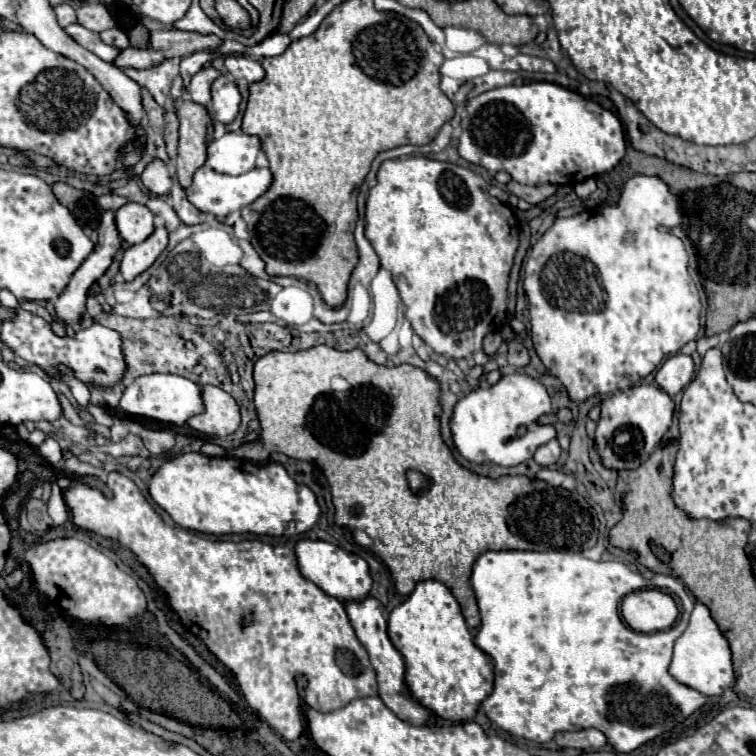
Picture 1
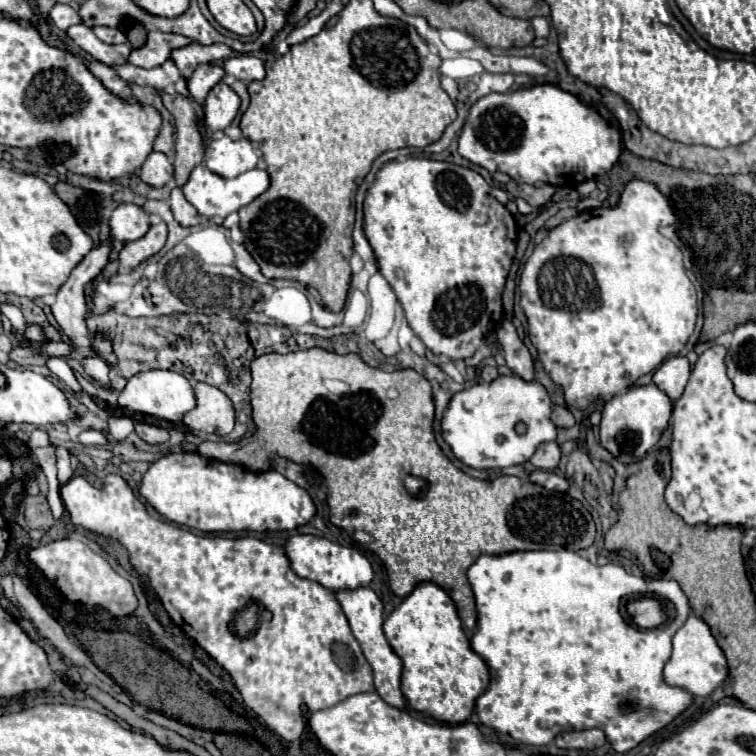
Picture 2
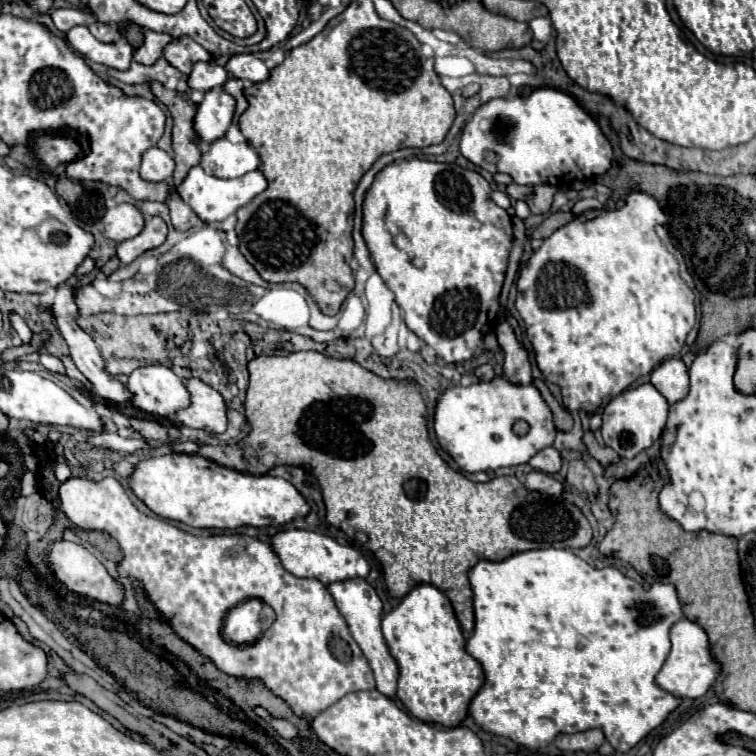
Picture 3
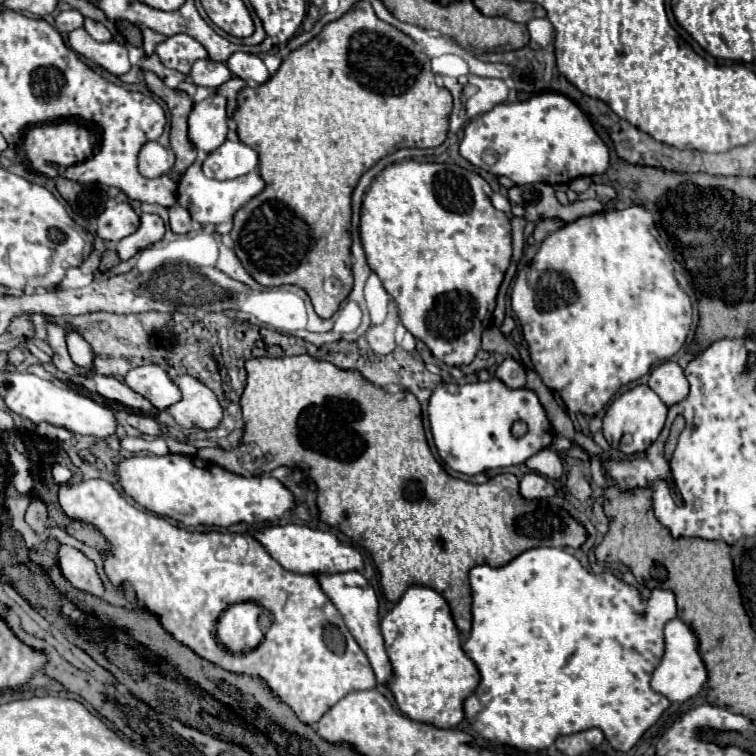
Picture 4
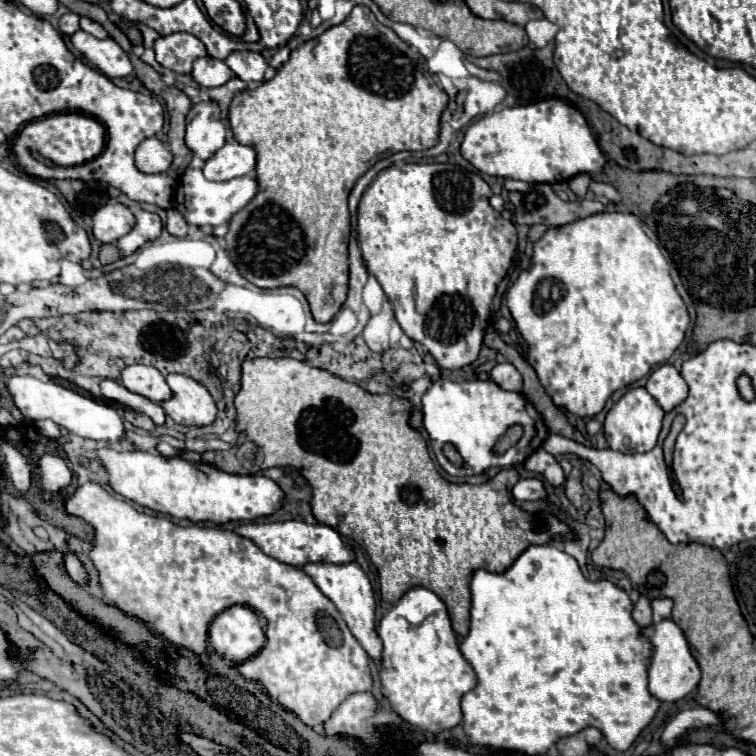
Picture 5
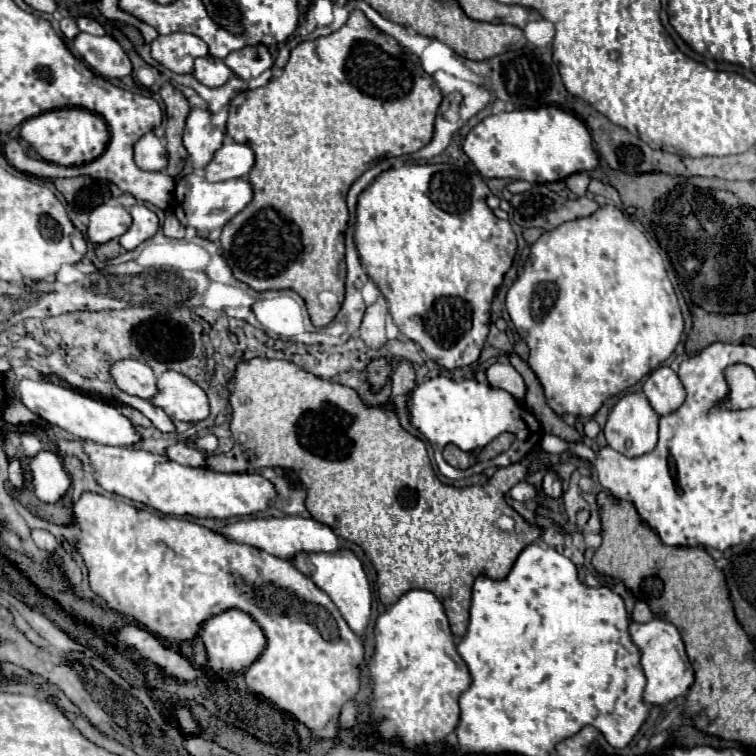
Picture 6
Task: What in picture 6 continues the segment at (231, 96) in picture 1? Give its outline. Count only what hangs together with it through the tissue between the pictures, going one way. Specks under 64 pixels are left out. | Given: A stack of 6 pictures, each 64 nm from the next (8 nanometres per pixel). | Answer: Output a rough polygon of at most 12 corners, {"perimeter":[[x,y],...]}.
{"perimeter":[[206,108],[186,118],[184,146],[202,170],[222,146],[224,130]]}

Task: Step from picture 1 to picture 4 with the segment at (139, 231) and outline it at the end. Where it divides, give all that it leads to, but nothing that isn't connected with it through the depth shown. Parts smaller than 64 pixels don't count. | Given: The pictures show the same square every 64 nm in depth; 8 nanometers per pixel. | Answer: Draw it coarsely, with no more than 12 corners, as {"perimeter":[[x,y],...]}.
{"perimeter":[[128,202],[112,204],[98,216],[98,236],[120,242],[140,226]]}

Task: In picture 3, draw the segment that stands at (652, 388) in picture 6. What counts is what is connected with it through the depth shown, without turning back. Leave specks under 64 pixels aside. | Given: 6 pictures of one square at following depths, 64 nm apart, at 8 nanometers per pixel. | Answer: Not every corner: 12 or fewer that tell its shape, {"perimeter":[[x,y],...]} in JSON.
{"perimeter":[[668,358],[650,382],[670,404],[688,392],[688,368]]}

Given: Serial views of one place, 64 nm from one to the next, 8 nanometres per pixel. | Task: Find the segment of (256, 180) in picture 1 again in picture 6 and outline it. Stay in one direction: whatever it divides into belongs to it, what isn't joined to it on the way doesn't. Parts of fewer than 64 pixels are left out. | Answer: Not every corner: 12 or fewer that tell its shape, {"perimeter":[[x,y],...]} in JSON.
{"perimeter":[[246,178],[178,180],[172,210],[194,230],[222,228],[252,200]]}

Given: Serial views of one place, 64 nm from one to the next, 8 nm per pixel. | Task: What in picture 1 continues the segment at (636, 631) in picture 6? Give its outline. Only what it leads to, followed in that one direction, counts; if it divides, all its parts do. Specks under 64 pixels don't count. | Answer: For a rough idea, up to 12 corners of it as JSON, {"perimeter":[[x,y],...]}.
{"perimeter":[[700,602],[670,674],[706,696],[736,684],[730,644]]}

